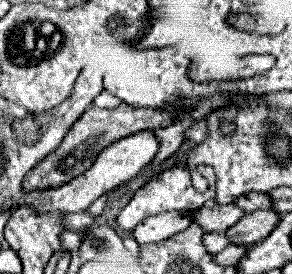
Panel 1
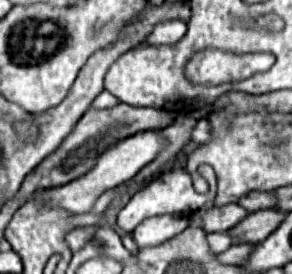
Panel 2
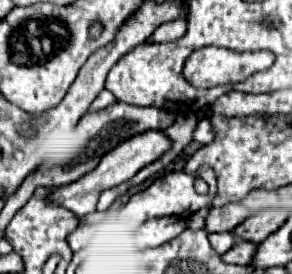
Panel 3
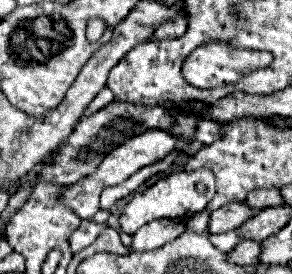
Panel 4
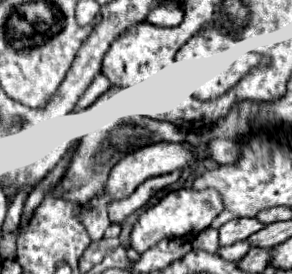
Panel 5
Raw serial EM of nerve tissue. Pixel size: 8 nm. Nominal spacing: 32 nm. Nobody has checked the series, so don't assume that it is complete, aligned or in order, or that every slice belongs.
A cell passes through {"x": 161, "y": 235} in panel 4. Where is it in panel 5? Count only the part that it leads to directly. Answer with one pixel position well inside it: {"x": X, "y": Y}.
{"x": 157, "y": 259}

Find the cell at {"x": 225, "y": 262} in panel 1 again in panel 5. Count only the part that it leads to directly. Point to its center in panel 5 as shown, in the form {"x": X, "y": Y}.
{"x": 256, "y": 260}

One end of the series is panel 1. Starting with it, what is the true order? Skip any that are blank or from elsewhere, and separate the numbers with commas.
1, 2, 3, 4, 5

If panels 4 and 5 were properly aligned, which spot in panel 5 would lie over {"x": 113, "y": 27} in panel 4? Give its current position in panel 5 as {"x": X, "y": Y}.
{"x": 104, "y": 9}

